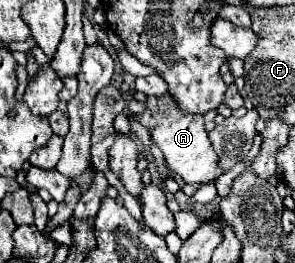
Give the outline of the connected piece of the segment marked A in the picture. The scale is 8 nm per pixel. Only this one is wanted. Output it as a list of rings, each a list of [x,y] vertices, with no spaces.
[[[169,92],[163,96],[149,96],[145,112],[135,118],[149,130],[167,164],[181,176],[185,184],[211,184],[221,174],[225,174],[225,170],[219,168],[219,156],[211,146],[207,130],[203,128],[203,114],[181,112]]]

